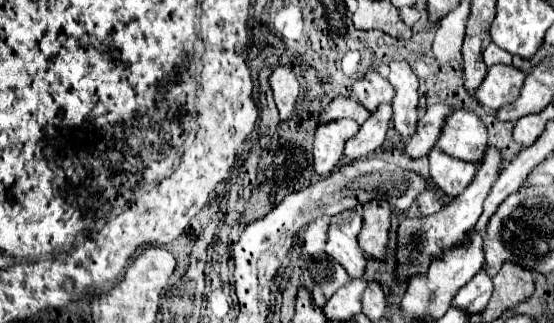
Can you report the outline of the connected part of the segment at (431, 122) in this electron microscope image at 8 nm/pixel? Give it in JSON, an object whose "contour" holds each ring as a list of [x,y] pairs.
{"contour":[[[435,104],[429,106],[417,122],[415,134],[405,140],[405,154],[411,158],[421,158],[435,146],[435,138],[439,138],[439,126],[443,126],[443,118],[451,112],[453,106]]]}

